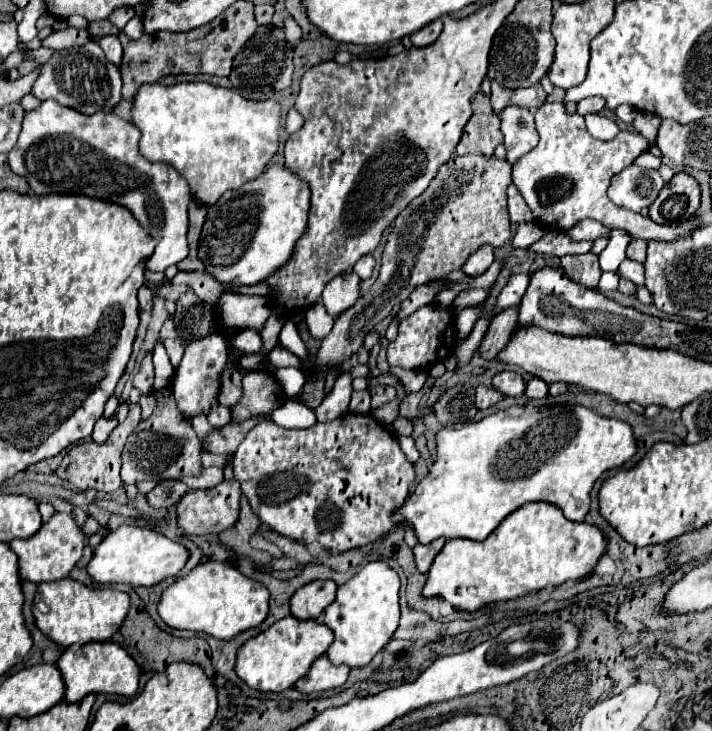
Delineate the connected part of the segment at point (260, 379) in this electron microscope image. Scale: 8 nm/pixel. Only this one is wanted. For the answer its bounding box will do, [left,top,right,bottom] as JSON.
[232,370,286,422]

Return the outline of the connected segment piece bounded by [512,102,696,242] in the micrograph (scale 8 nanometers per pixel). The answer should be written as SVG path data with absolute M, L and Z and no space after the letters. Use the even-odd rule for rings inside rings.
M560 102L544 104L536 110L536 130L540 132L540 142L526 156L518 158L518 164L512 168L512 182L518 192L526 198L534 222L554 228L554 230L570 230L580 220L594 218L608 228L620 228L630 232L634 238L642 240L676 240L694 230L694 218L680 226L664 226L656 224L650 218L644 218L636 212L618 208L608 198L610 180L622 172L626 166L634 162L634 158L650 148L648 138L640 132L624 128L610 142L596 140L586 130L584 118L578 114L568 114Z

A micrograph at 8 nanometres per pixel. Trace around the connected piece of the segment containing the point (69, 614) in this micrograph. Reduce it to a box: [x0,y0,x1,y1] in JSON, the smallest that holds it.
[32,578,130,648]

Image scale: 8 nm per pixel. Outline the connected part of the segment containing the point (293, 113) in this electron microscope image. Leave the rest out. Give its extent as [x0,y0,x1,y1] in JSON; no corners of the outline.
[285,108,305,134]

